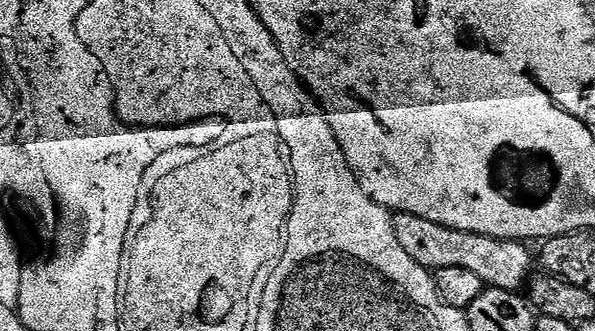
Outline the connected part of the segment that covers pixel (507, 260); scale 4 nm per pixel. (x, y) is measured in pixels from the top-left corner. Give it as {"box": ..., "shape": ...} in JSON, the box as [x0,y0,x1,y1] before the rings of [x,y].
{"box":[392,213,533,292],"shape":[[[410,213],[393,214],[392,224],[394,233],[398,233],[398,245],[402,245],[402,249],[406,249],[406,253],[418,261],[418,265],[433,273],[442,269],[466,269],[475,273],[484,282],[485,288],[497,287],[515,292],[519,292],[533,274],[533,252],[531,255],[524,248],[527,246],[515,239],[495,239],[478,233],[466,233]]]}

